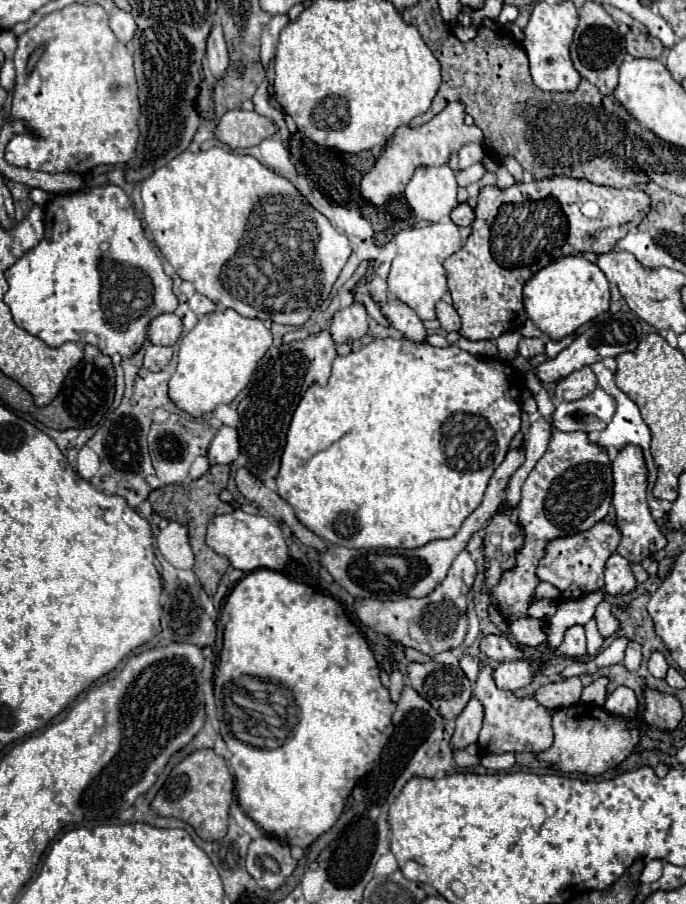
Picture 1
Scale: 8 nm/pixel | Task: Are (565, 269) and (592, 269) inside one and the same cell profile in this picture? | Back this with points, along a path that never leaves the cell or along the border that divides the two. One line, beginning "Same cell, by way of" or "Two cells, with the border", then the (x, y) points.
Same cell, by way of (579, 266)

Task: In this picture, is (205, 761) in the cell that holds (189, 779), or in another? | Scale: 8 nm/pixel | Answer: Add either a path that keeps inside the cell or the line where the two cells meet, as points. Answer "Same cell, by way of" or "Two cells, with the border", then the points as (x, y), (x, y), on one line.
Same cell, by way of (198, 771)

